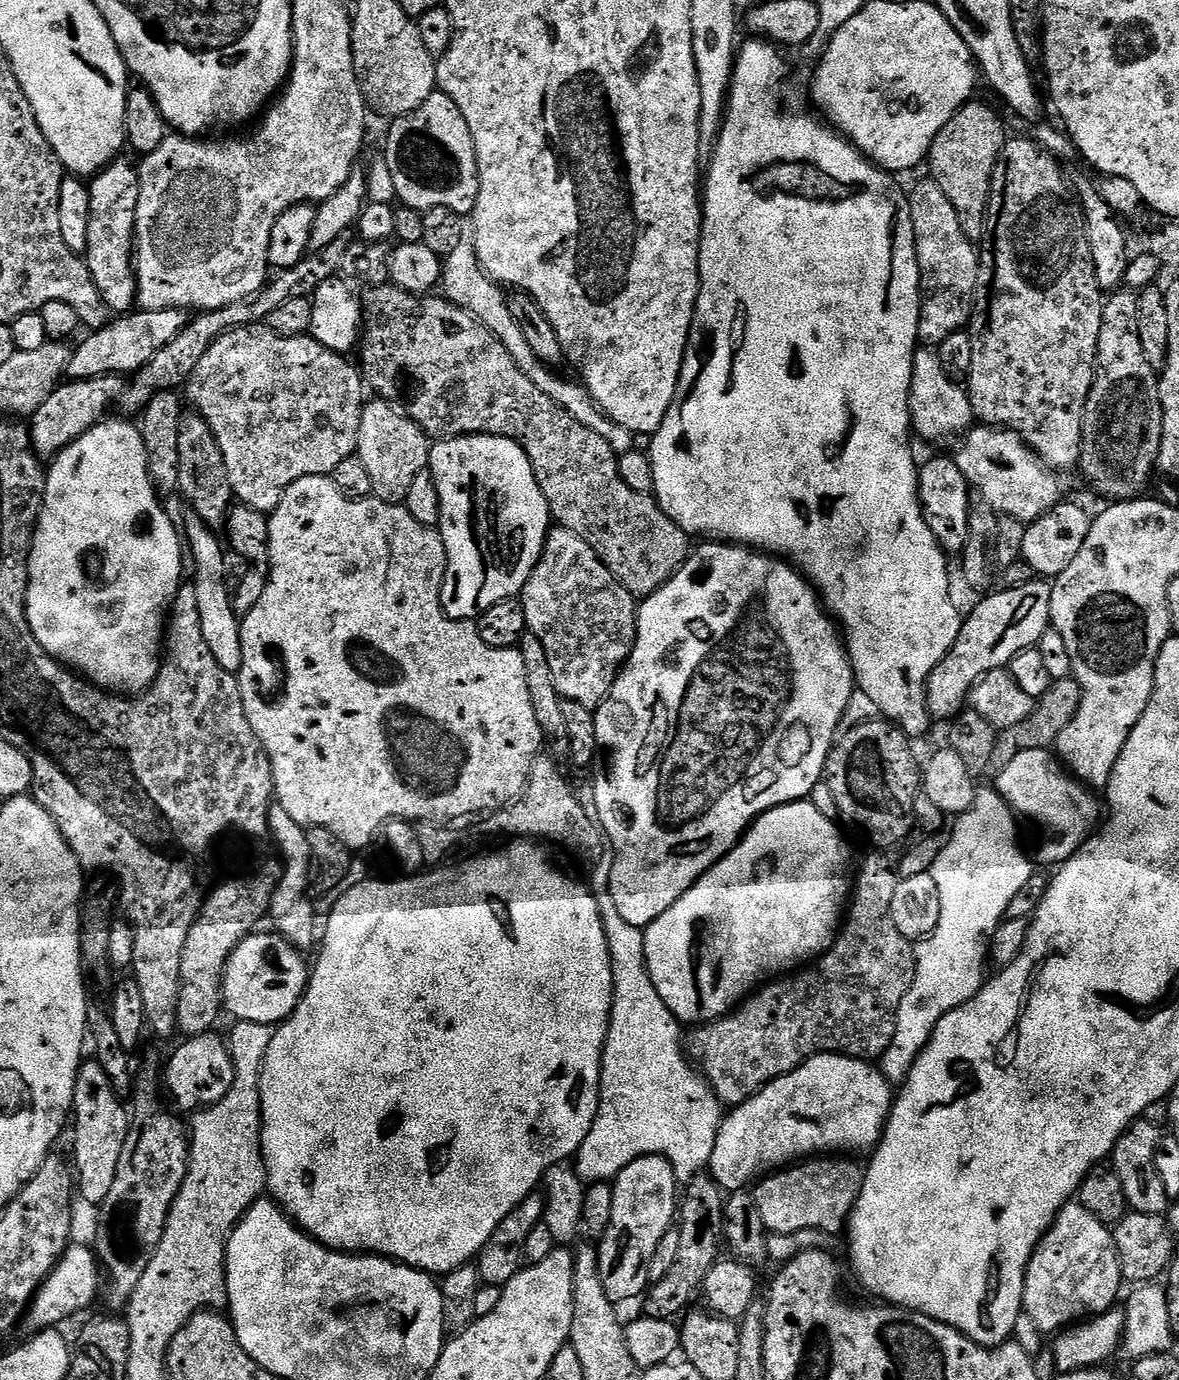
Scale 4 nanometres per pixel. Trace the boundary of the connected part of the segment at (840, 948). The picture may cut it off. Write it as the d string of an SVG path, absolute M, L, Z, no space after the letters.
M884 852L870 853L855 873L846 919L836 943L811 966L801 967L783 978L765 983L728 1015L721 1016L719 1020L709 1020L693 1031L696 1033L692 1036L692 1044L690 1040L691 1055L697 1061L704 1060L703 1073L716 1089L721 1105L744 1104L769 1082L790 1074L811 1056L818 1056L821 1052L839 1052L842 1056L855 1056L858 1060L872 1062L883 1056L891 1046L898 1006L902 1006L902 998L906 998L906 990L910 990L916 973L913 941L903 936L891 917L894 894L901 879L895 859L891 860Z

